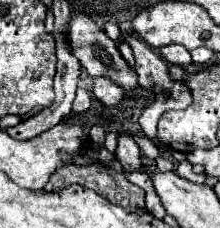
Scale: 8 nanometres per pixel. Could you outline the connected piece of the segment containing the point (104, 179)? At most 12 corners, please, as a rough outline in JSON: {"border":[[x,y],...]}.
{"border":[[66,164],[44,190],[82,184],[128,212],[146,212],[144,190],[102,164]]}

